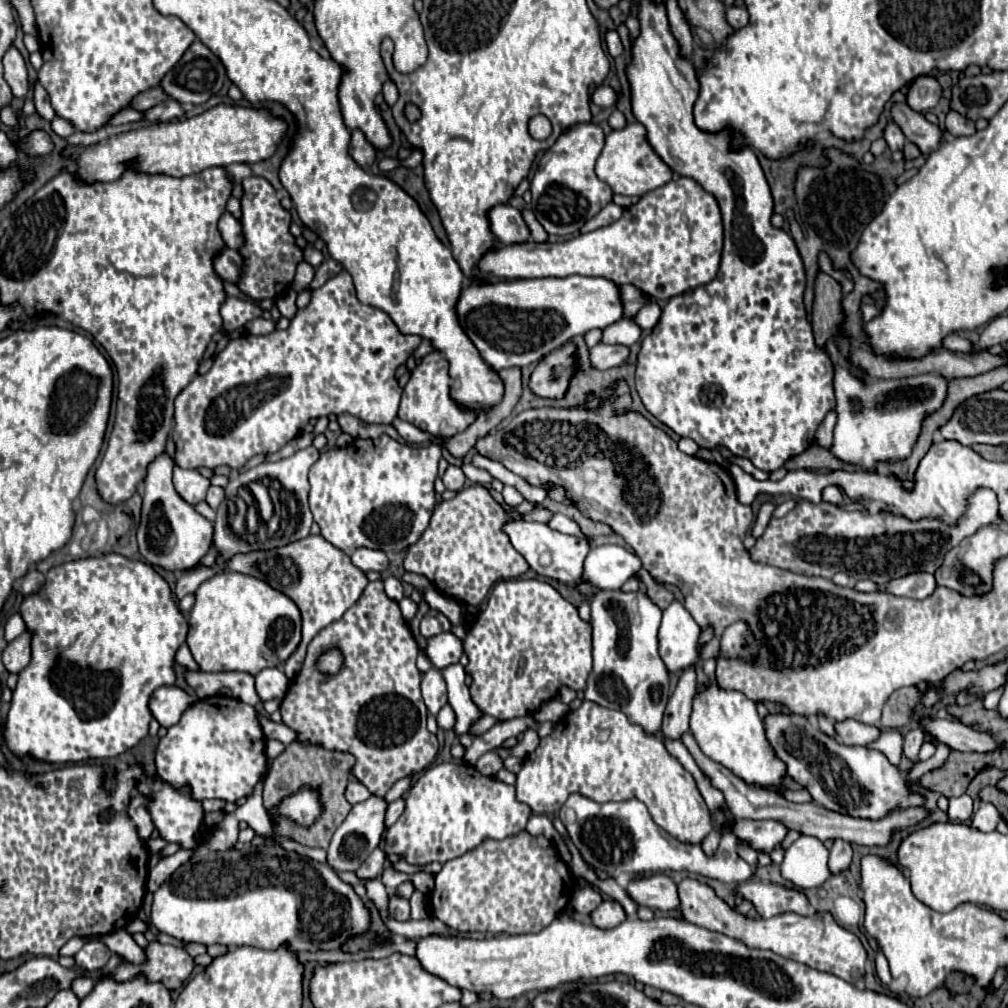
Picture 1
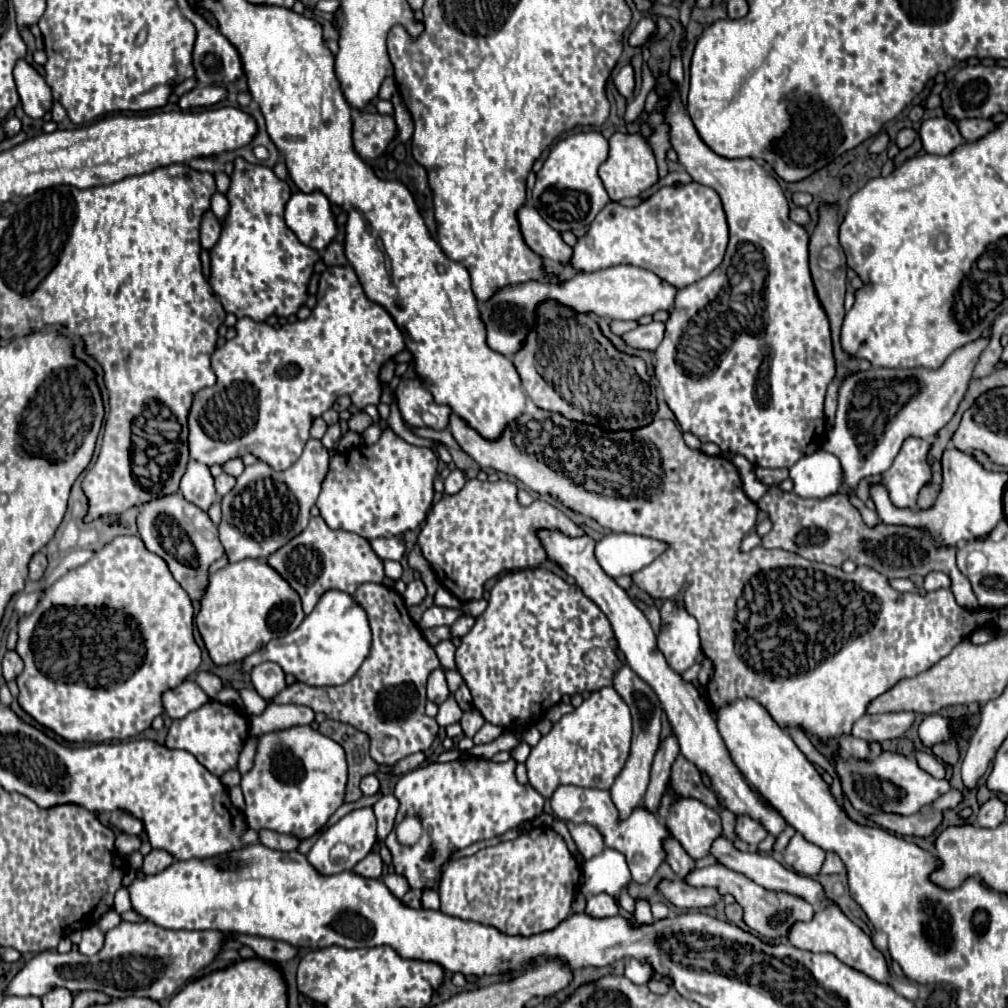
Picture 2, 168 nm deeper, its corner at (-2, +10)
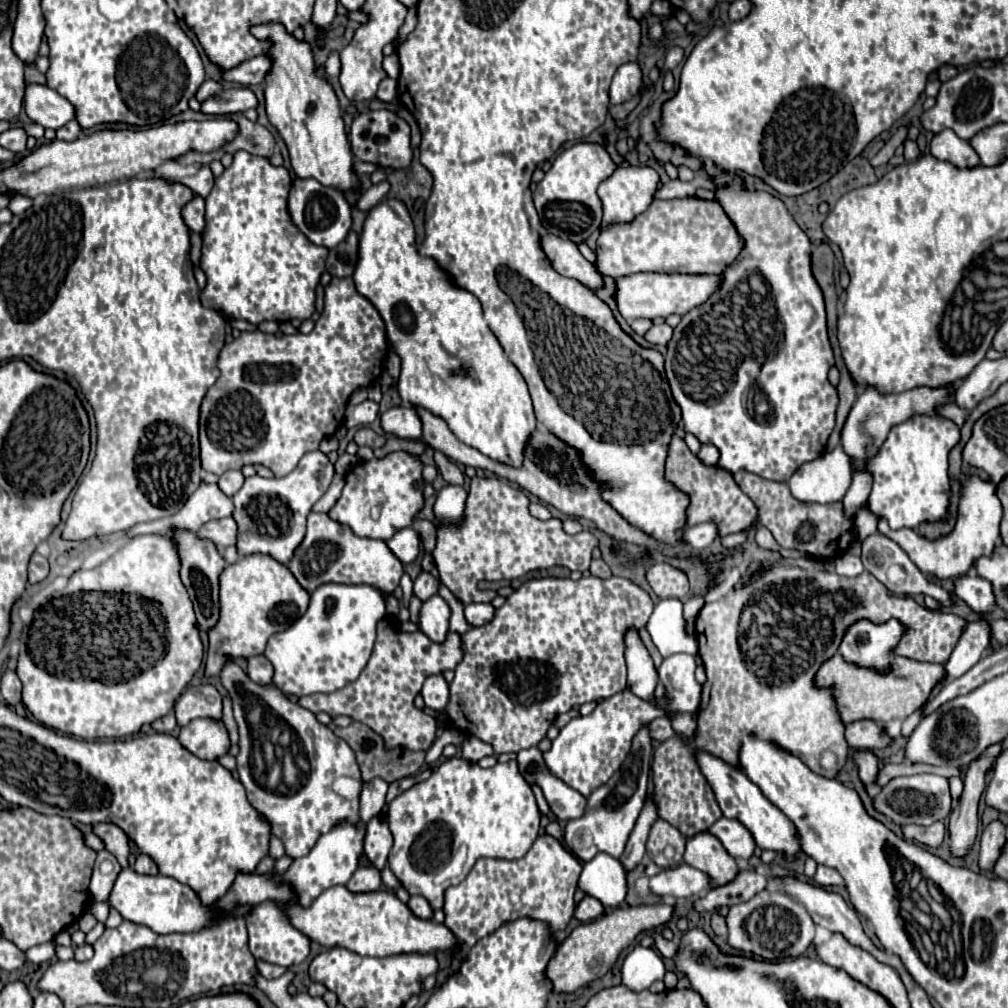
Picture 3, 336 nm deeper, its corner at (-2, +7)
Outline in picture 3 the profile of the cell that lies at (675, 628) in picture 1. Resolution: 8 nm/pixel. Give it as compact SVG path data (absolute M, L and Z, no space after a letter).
M677 653L663 659L659 667L659 679L667 689L667 697L671 699L665 707L667 715L675 711L697 711L701 685L695 681L695 655Z

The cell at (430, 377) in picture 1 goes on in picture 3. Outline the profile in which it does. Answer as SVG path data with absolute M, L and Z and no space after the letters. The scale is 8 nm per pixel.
M399 405L381 415L381 427L401 439L419 439L423 433L423 423L415 405Z

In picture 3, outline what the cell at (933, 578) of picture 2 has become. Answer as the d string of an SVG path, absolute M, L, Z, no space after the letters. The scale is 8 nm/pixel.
M969 571L965 575L959 575L953 579L955 585L955 595L963 599L973 611L977 613L989 613L993 603L993 593L991 593L991 583L981 579L977 573Z

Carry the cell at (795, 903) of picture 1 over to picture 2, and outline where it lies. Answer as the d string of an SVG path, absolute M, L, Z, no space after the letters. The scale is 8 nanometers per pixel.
M715 864L715 866L705 866L705 868L691 870L683 878L683 882L691 884L691 886L711 886L711 888L717 888L721 894L733 894L735 900L743 908L743 922L749 926L751 932L755 932L765 942L787 940L789 930L791 930L791 924L795 924L795 922L807 922L815 914L813 906L807 904L803 898L797 898L797 896L787 894L787 892L771 892L771 890L765 890L763 886L755 884L747 876L743 876L739 872L733 872L727 866L723 866L723 864Z

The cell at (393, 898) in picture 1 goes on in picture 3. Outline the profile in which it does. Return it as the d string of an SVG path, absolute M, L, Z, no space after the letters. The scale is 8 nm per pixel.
M419 895L411 897L407 905L409 905L409 909L411 909L417 917L421 917L421 919L431 919L431 917L433 917L433 909L431 909L431 905L429 905L423 897L419 897Z

